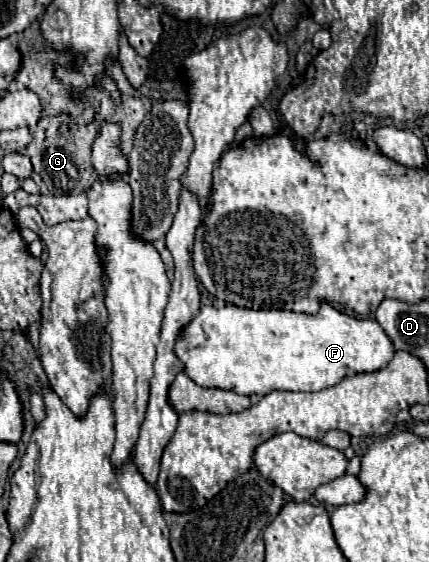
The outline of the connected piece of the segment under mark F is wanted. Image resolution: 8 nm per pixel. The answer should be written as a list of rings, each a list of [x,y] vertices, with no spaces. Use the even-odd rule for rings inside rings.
[[[227,304],[223,308],[203,306],[199,310],[199,316],[195,316],[189,324],[185,324],[185,328],[181,328],[173,352],[181,360],[185,376],[189,376],[201,388],[237,388],[237,394],[243,396],[265,396],[273,390],[317,392],[335,386],[345,376],[381,370],[395,354],[391,340],[375,320],[341,314],[329,304],[321,304],[321,310],[317,314],[297,314],[289,310],[249,310],[233,304]]]

